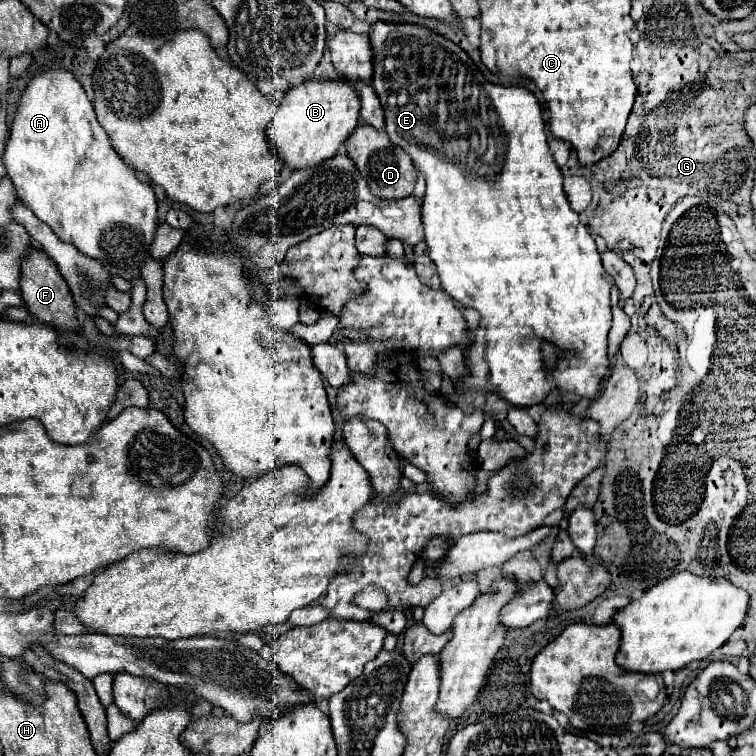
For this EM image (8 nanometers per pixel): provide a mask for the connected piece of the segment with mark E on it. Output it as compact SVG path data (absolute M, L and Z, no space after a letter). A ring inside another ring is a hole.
M377 22L377 24L371 26L369 38L371 38L373 54L375 54L375 76L373 76L373 82L371 82L371 84L373 84L375 92L379 94L381 104L383 104L383 110L385 110L385 132L389 134L389 138L391 138L393 144L401 146L401 148L411 156L415 168L417 168L419 172L423 172L423 174L425 174L425 180L427 180L427 192L425 192L425 198L423 198L423 228L425 228L425 242L427 242L427 246L429 246L427 254L429 254L429 258L431 258L431 260L435 262L435 266L437 266L439 278L441 278L441 288L443 288L455 302L459 302L459 306L463 306L463 308L475 308L475 310L481 314L479 326L473 330L473 336L467 336L467 350L465 350L467 374L461 378L461 388L457 388L457 384L453 382L455 394L457 394L457 396L465 396L465 398L461 398L461 402L465 402L465 404L469 404L469 406L473 406L473 408L481 408L481 406L485 404L485 394L487 394L487 392L495 392L501 400L505 400L507 404L511 404L511 406L515 406L515 408L531 408L531 406L543 404L545 398L547 398L553 390L561 392L563 402L573 402L573 400L567 398L567 394L575 394L579 400L581 400L581 398L585 398L585 400L597 398L597 394L599 394L599 390L601 390L601 382L603 382L603 378L607 376L607 372L609 372L609 368L611 368L609 354L607 354L607 336L609 336L609 330L611 330L611 288L613 288L615 282L613 282L613 278L603 270L603 266L601 266L601 254L599 254L597 248L595 248L593 236L591 236L589 230L579 222L577 214L571 210L569 200L567 200L567 196L565 196L565 192L563 192L563 176L561 176L561 170L559 170L559 166L555 164L555 160L553 160L553 156L551 156L551 150L549 150L549 144L547 144L547 136L545 136L545 124L543 124L543 118L541 118L541 106L539 106L537 98L535 98L529 90L525 90L525 88L521 88L521 86L497 86L497 84L487 82L487 80L483 78L483 74L477 70L477 66L473 64L473 60L469 58L467 52L463 52L457 44L449 42L449 40L443 38L443 36L433 34L433 32L427 30L427 28L421 28L421 26L415 26L415 24L385 24L385 22ZM543 342L551 342L551 344L559 350L559 352L557 352L557 364L555 364L553 370L549 370L549 374L545 372L545 364L543 364L543 352L541 352L541 344L543 344Z

